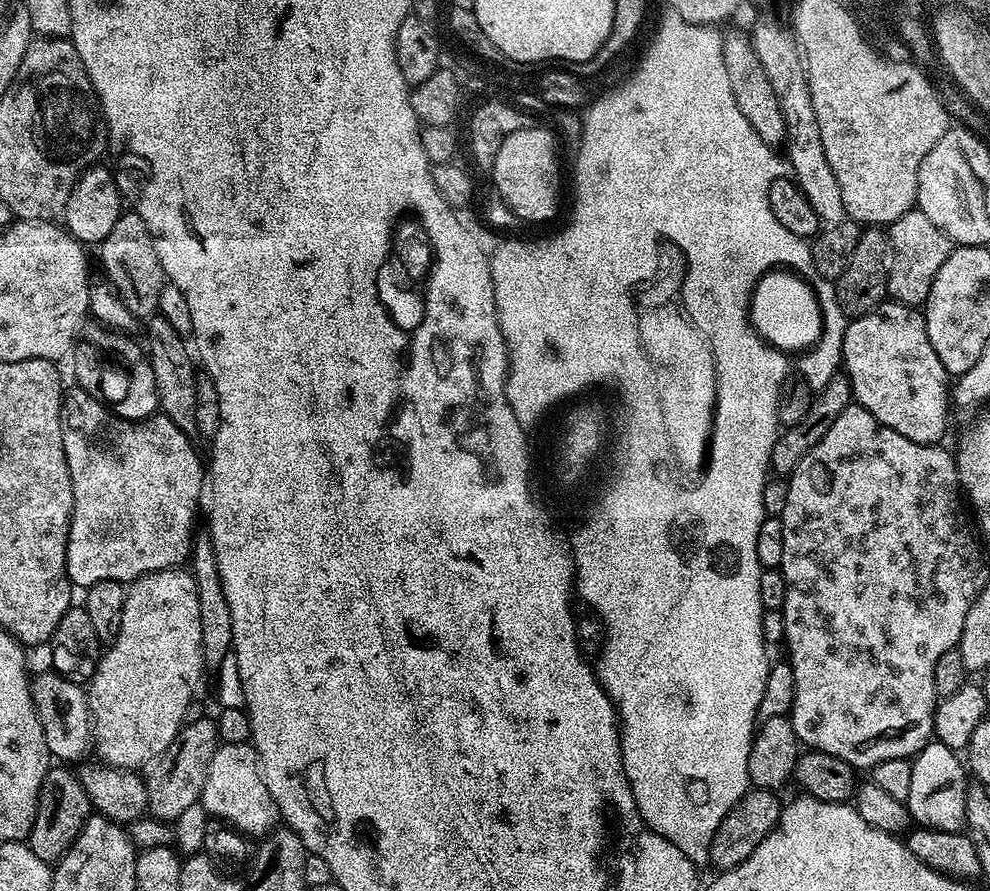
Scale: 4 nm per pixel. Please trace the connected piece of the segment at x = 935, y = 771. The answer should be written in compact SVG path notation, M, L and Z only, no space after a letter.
M930 742L912 760L910 770L910 798L906 801L909 817L921 828L933 828L939 832L964 832L966 828L966 794L970 783L966 764L953 749L939 742Z

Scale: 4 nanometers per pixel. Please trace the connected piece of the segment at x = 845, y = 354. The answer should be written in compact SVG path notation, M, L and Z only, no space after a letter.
M885 302L866 314L851 317L844 325L840 359L843 375L852 387L852 400L870 410L882 426L898 430L898 434L902 434L902 438L910 438L910 442L940 444L943 441L944 431L948 428L950 377L934 346L930 346L923 311L911 304Z

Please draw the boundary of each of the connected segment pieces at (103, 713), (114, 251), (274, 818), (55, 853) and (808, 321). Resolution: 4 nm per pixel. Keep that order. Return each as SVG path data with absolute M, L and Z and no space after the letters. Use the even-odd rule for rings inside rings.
M179 567L164 568L160 572L148 572L141 576L139 580L135 581L128 588L128 597L126 598L126 606L123 610L122 622L120 623L120 630L115 640L111 641L112 648L103 653L100 657L100 665L96 668L96 673L92 675L90 683L87 685L86 691L88 693L88 709L92 711L92 726L94 729L94 752L95 755L100 755L105 765L114 768L127 768L129 770L143 769L143 764L151 765L157 758L163 756L164 751L172 744L172 739L180 733L178 722L186 722L188 716L188 707L192 704L192 699L196 696L200 684L200 675L206 672L206 665L204 662L204 655L202 654L202 618L200 617L200 603L198 602L198 590L196 583L192 577L191 571L181 570ZM186 658L186 672L188 672L188 684L186 690L164 690L168 688L166 684L170 682L166 676L170 676L168 672L178 670L178 664L182 666Z
M135 210L121 211L118 222L114 222L114 230L110 230L110 234L106 234L106 238L98 245L98 252L100 264L104 267L103 275L115 286L117 294L133 315L137 318L157 315L166 277L154 246L154 238L150 230L146 230L146 222L142 222Z
M251 743L247 744L220 744L217 747L214 758L210 758L210 766L206 774L204 789L200 795L199 803L212 816L217 816L217 821L231 826L237 832L249 838L263 838L277 827L280 820L280 811L270 794L270 790L264 781L264 775L260 772L260 759L256 756L256 750Z
M49 767L46 778L40 787L34 826L26 841L28 847L34 850L34 854L38 854L38 858L49 862L59 862L65 856L68 847L76 841L82 826L93 811L92 803L82 786L79 775L73 769L71 772L68 768L71 767Z
M773 270L760 277L752 292L750 319L761 337L783 352L805 351L815 345L821 336L820 304L807 281L790 270Z

